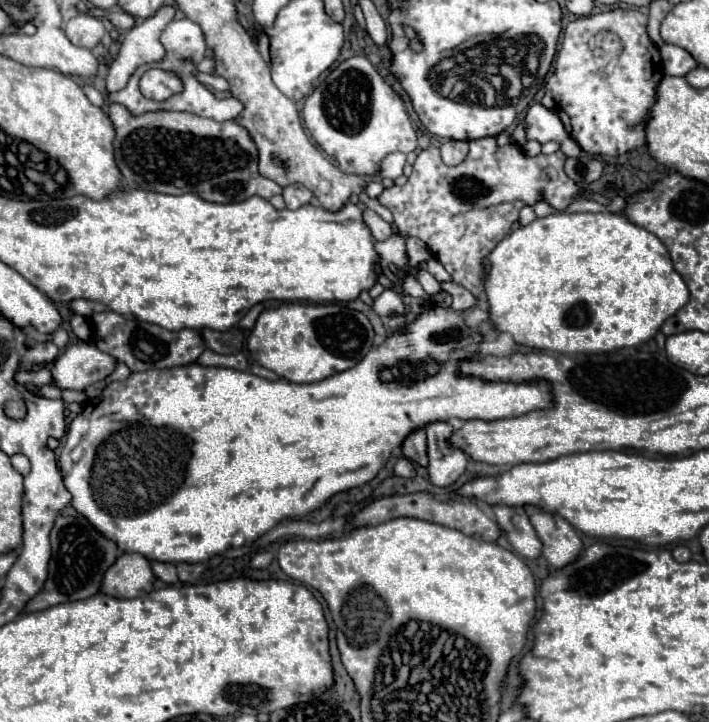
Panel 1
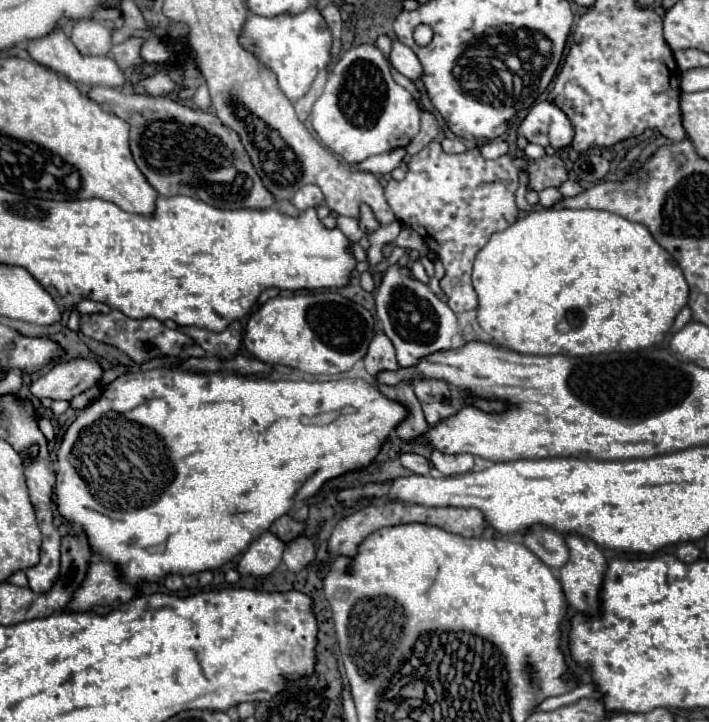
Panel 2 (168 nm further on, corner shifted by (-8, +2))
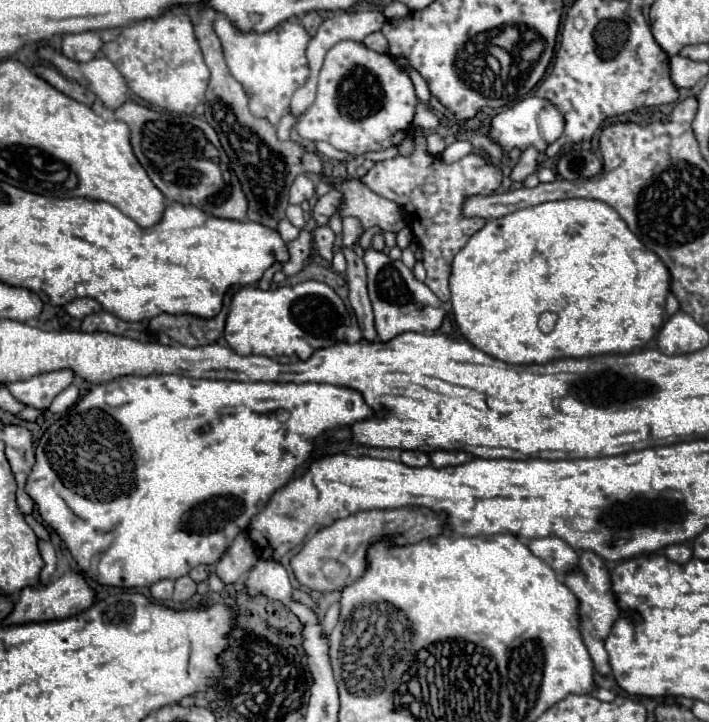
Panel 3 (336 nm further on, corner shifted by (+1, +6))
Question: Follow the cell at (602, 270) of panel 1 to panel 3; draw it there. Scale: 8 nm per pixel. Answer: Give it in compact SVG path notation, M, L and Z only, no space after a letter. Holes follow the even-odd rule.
M564 199L564 201L548 201L540 203L534 207L518 209L510 215L490 219L478 233L470 237L470 241L458 251L452 263L452 275L450 275L450 291L452 291L452 307L454 307L454 317L456 323L462 331L462 335L480 351L506 361L506 363L548 363L554 359L564 359L564 357L590 357L590 355L600 355L600 353L630 353L634 347L642 347L648 343L656 331L664 323L664 305L666 297L670 293L670 273L662 259L652 253L650 249L644 247L644 243L628 229L628 225L620 219L620 215L606 203L594 201L594 199ZM544 311L554 311L558 313L558 323L552 333L542 333L538 329L538 315Z

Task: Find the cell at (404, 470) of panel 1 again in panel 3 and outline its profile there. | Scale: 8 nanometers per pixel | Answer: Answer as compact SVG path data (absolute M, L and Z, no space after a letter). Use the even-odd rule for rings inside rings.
M402 451L402 463L408 467L426 467L430 465L430 457L424 451Z

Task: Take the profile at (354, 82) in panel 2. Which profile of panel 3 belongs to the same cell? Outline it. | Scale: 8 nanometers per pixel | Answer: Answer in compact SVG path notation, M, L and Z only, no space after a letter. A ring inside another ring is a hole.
M340 41L336 43L324 59L318 77L318 91L314 103L300 115L298 119L298 135L310 141L326 141L340 151L348 151L352 155L362 155L366 151L386 149L398 145L398 135L406 137L406 131L412 123L416 107L416 93L412 87L410 77L394 65L390 55L380 55L358 41Z

